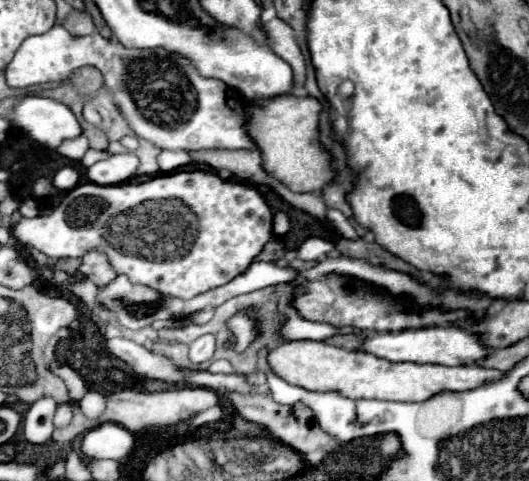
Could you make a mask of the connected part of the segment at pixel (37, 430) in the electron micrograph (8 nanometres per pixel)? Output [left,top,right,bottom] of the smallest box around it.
[23,396,57,444]

